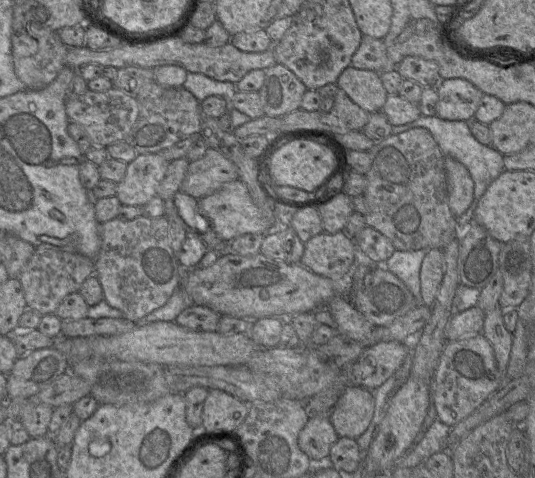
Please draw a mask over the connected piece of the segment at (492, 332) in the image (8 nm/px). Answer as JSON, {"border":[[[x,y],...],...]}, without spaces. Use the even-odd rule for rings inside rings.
{"border":[[[497,307],[486,313],[482,334],[493,348],[498,370],[505,374],[512,346],[512,333],[506,329],[500,309]]]}

